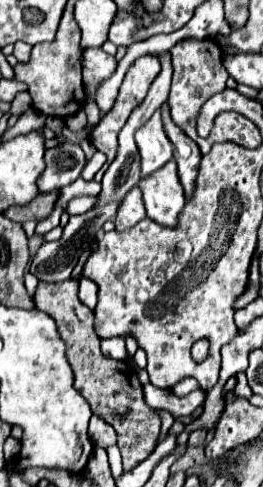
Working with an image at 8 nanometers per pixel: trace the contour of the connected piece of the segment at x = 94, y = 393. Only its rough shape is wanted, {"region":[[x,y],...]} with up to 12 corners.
{"region":[[79,281],[39,283],[75,389],[117,433],[123,469],[157,447],[161,419],[135,367],[101,355]]}

